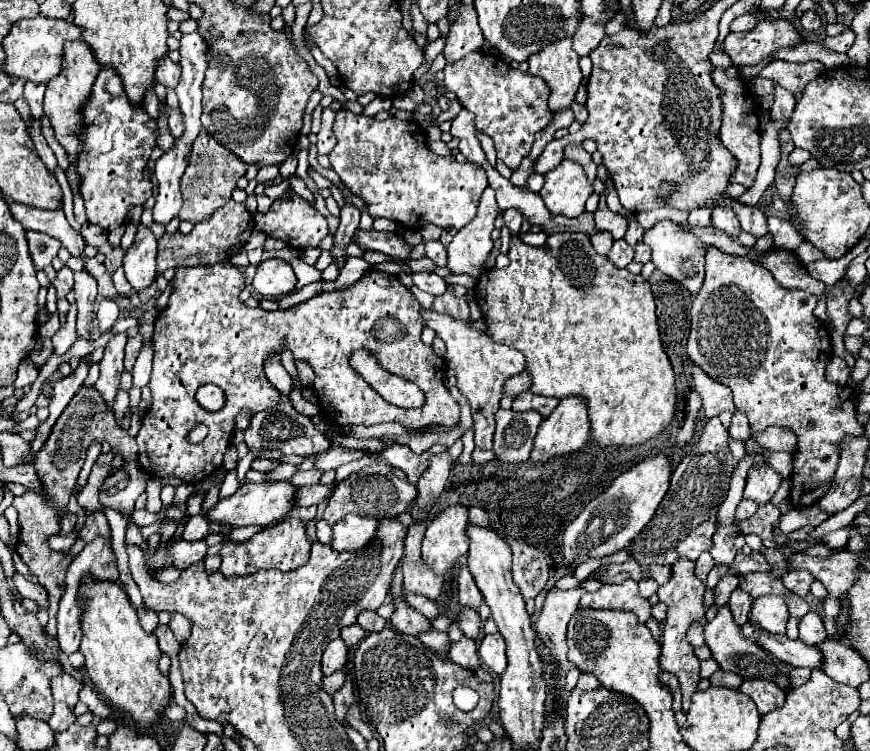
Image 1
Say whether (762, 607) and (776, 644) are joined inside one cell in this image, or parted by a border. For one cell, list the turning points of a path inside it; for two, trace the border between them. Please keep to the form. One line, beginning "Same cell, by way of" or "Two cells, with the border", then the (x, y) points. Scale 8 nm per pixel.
Two cells, with the border (747, 622), (750, 622), (753, 626), (756, 626), (757, 630), (762, 630), (763, 632), (765, 632), (765, 634), (786, 634)

